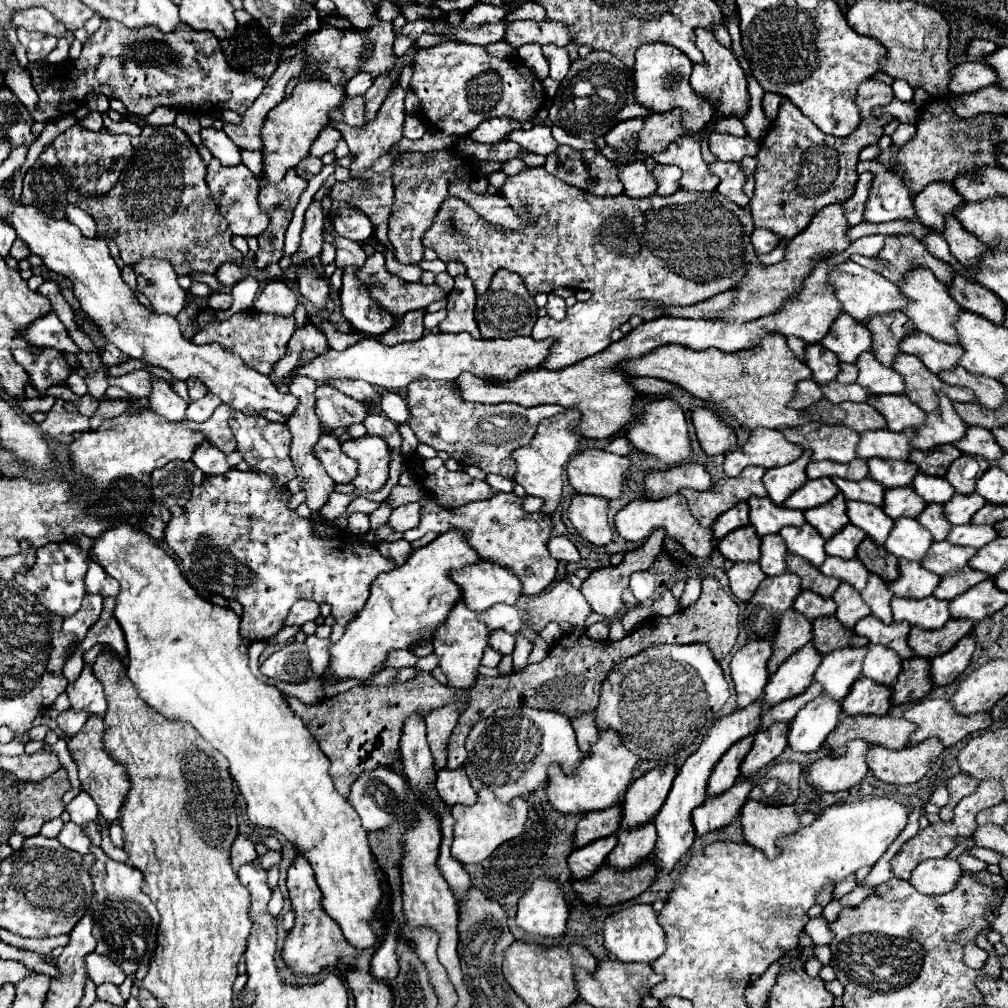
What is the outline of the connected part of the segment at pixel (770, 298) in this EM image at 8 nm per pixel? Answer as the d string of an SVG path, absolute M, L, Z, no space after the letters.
M830 204L830 208L824 208L822 212L818 212L818 216L814 216L814 220L810 222L810 226L804 232L800 232L796 238L792 238L786 244L782 262L772 264L772 266L750 264L742 282L734 288L734 292L736 292L734 304L730 308L724 308L722 312L708 314L704 318L748 322L748 320L756 320L756 318L768 316L772 312L778 312L778 308L782 308L782 304L802 288L802 282L814 270L814 262L812 262L814 254L820 254L820 252L834 254L834 252L842 252L850 246L850 240L846 240L846 230L848 230L848 224L846 224L846 218L842 212L842 204Z

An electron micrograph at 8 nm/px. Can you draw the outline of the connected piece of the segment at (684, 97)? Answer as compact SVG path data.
M654 42L638 48L634 64L634 96L638 104L650 112L668 112L672 108L680 108L682 130L688 136L704 130L706 124L712 122L712 106L700 100L700 96L694 96L694 90L690 88L690 58L674 46Z

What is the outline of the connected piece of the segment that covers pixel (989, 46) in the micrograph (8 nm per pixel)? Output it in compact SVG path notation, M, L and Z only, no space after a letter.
M974 38L966 46L966 54L972 56L972 58L984 58L994 50L996 50L996 44L990 42L990 40L982 40L982 38Z

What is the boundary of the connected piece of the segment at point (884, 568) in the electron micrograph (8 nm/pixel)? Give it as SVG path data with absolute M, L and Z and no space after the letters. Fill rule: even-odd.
M864 538L858 546L858 558L866 564L868 572L878 574L886 582L892 582L898 578L898 558L884 552L886 548L874 544L874 540L870 538Z

